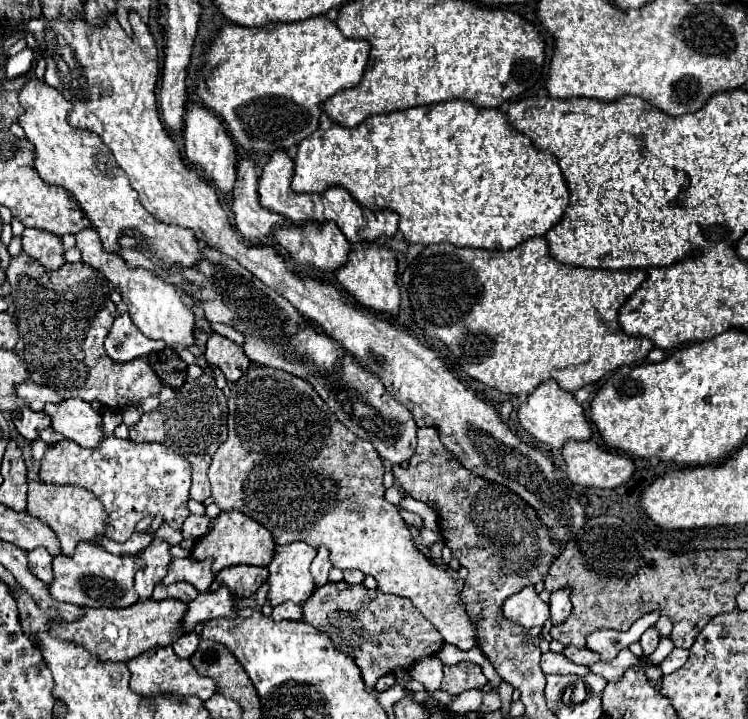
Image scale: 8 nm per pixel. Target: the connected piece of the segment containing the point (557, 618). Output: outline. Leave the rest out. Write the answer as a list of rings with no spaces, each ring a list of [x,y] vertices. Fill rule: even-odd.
[[[569,587],[551,593],[549,607],[551,607],[551,621],[553,621],[553,625],[565,621],[565,617],[571,613],[571,599],[569,599],[569,595],[571,595]]]

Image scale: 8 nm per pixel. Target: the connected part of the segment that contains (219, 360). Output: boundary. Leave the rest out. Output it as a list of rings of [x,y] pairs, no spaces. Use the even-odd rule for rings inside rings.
[[[217,333],[209,337],[205,357],[227,377],[229,383],[235,383],[241,375],[245,375],[245,369],[249,369],[249,359],[243,349]]]

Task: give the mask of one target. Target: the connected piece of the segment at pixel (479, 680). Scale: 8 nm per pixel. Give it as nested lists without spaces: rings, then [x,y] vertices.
[[[461,661],[457,665],[443,665],[443,681],[441,691],[459,695],[467,689],[483,689],[487,685],[487,677],[481,667],[471,661]]]

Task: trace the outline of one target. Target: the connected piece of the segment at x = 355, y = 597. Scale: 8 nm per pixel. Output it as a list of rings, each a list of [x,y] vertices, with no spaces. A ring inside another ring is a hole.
[[[345,581],[317,587],[311,599],[303,605],[303,621],[327,633],[339,651],[355,657],[365,685],[371,689],[379,677],[397,669],[409,669],[419,659],[431,657],[443,647],[441,633],[409,599],[385,595],[363,585],[349,585]]]

